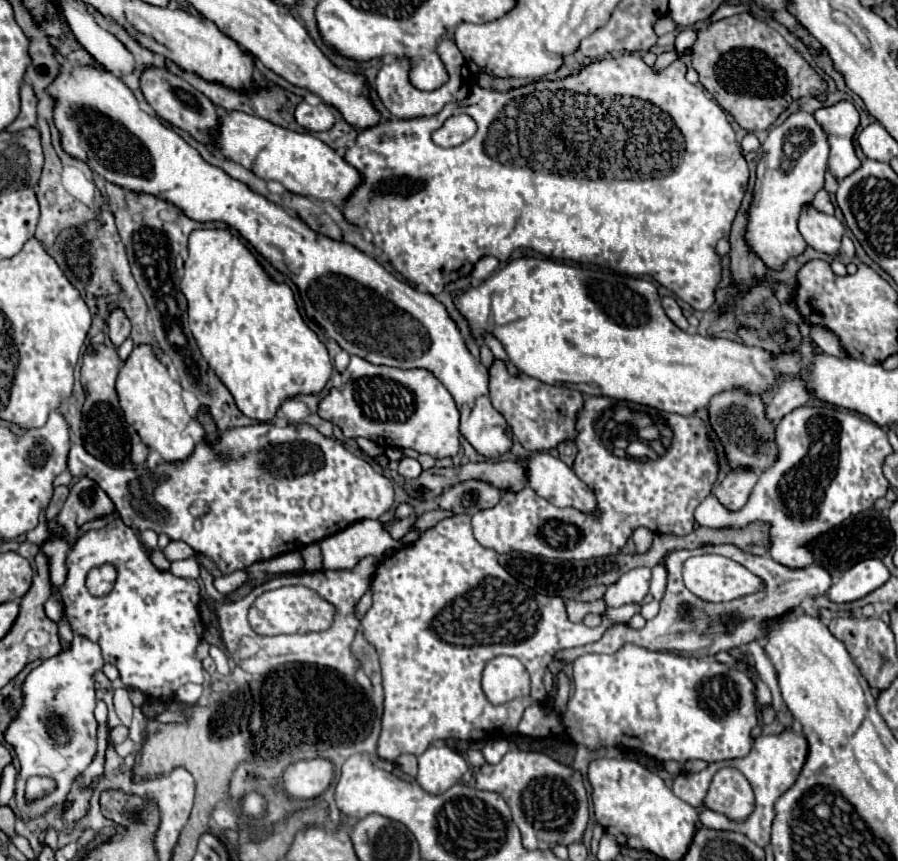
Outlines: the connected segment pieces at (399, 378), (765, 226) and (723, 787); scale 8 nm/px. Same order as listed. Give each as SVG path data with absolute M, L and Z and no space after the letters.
M352 355L350 365L342 373L342 385L332 387L330 393L320 401L318 415L330 419L338 425L344 437L366 437L380 445L394 445L400 449L416 449L418 453L428 453L434 459L454 457L460 449L460 413L448 389L426 369L396 369L384 365L372 365L370 361Z
M794 111L782 125L770 131L762 149L764 153L756 167L758 181L754 185L746 241L768 267L780 269L786 259L800 255L806 247L806 241L798 233L796 223L802 205L810 203L814 193L824 185L828 139L812 113Z
M724 767L714 775L704 803L712 811L742 821L754 809L754 793L748 779L738 769Z

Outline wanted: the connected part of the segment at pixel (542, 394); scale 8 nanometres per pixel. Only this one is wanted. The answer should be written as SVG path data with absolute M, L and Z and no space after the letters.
M494 359L490 365L490 399L512 429L512 435L528 451L550 451L562 441L576 439L578 413L584 409L584 395L564 385L546 385L526 373L510 375L506 361Z

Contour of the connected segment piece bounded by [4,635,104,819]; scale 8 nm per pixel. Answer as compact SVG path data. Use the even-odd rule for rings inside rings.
M74 635L70 649L60 651L58 655L44 659L24 683L24 707L18 711L16 719L8 727L4 739L16 749L20 771L16 779L16 801L26 819L36 817L50 809L52 805L64 801L70 791L72 781L92 763L96 755L96 689L94 673L102 669L104 661L100 647L86 637ZM40 775L56 781L56 789L48 797L38 799L36 803L26 801L24 785L28 777Z

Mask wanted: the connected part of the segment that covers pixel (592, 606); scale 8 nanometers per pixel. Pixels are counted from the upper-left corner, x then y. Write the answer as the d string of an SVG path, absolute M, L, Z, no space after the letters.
M566 601L566 609L568 609L568 619L572 623L582 623L582 619L592 613L592 611L600 611L604 613L606 605L604 601L594 601L594 603L584 603L584 601Z

